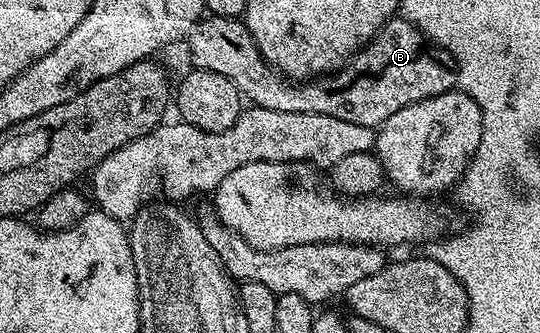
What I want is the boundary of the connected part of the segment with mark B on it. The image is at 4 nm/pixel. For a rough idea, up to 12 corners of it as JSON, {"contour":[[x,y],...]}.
{"contour":[[395,16],[346,65],[295,84],[245,21],[190,31],[247,103],[377,128],[455,89],[447,50]]}

